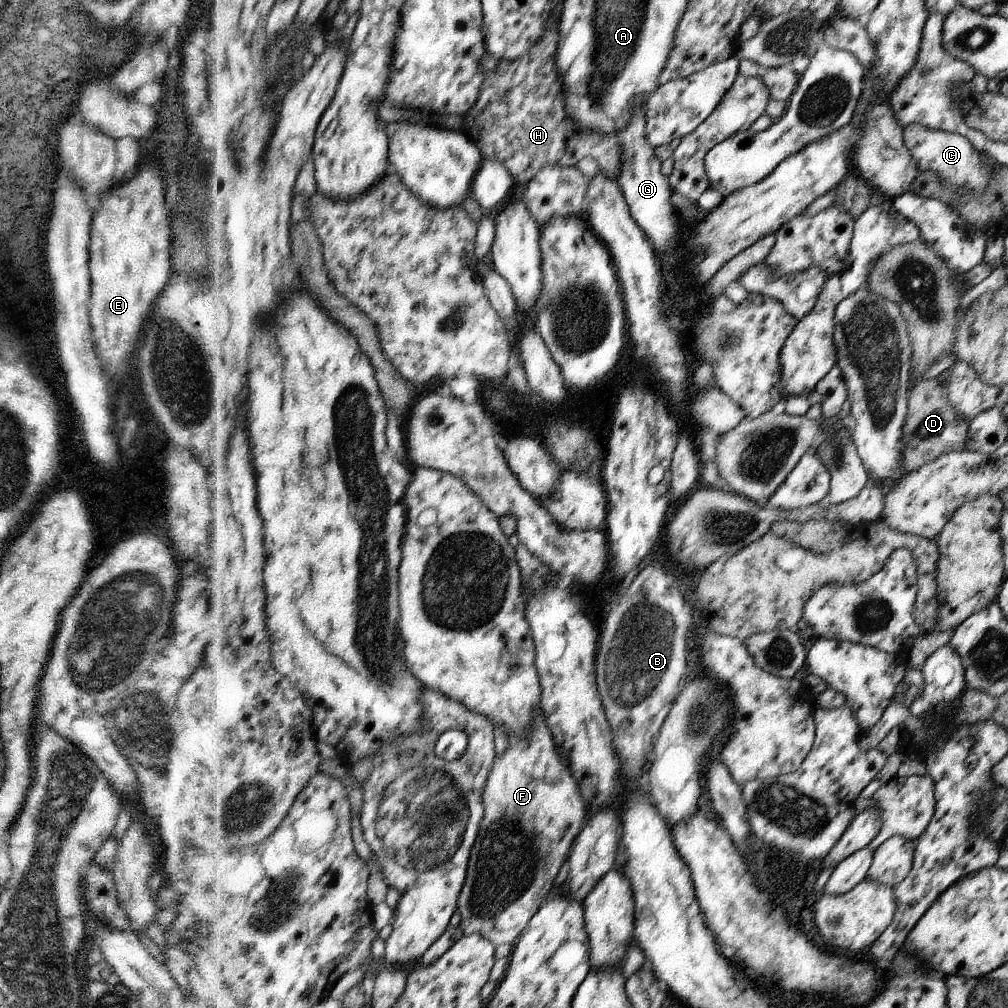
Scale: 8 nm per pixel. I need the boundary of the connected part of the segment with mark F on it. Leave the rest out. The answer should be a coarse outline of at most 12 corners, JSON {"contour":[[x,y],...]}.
{"contour":[[542,716],[510,739],[459,900],[464,936],[513,943],[586,802]]}

